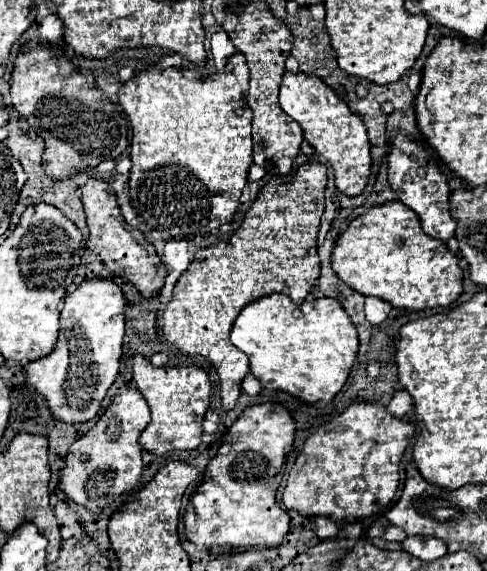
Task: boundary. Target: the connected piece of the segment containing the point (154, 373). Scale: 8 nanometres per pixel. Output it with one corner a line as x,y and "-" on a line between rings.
133,355
133,381
151,407
151,423
141,433
141,445
153,455
171,449
195,449
203,435
203,417
209,407
211,383
201,367
153,367
149,359

